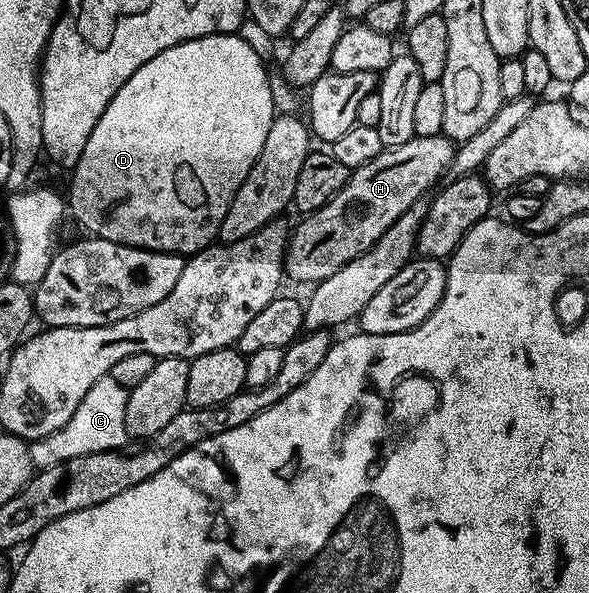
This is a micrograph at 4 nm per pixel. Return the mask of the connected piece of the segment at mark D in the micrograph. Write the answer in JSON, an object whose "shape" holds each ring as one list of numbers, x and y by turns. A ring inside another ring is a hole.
{"shape":[[215,33,213,37,201,37,196,41,186,41,153,58,144,64,130,77,128,83,112,99,104,115,96,123,88,143,80,155,78,164,73,166,74,182,70,185,68,205,86,227,87,234,97,235,105,241,115,241,121,245,134,245,138,249,155,249,161,253,193,255,199,249,205,249,218,237,218,226,222,224,224,215,230,209,234,192,244,183,250,169,256,163,264,143,268,139,268,131,276,120,274,113,274,93,270,90,270,81,266,78,263,58,258,56,241,35,233,33]]}

